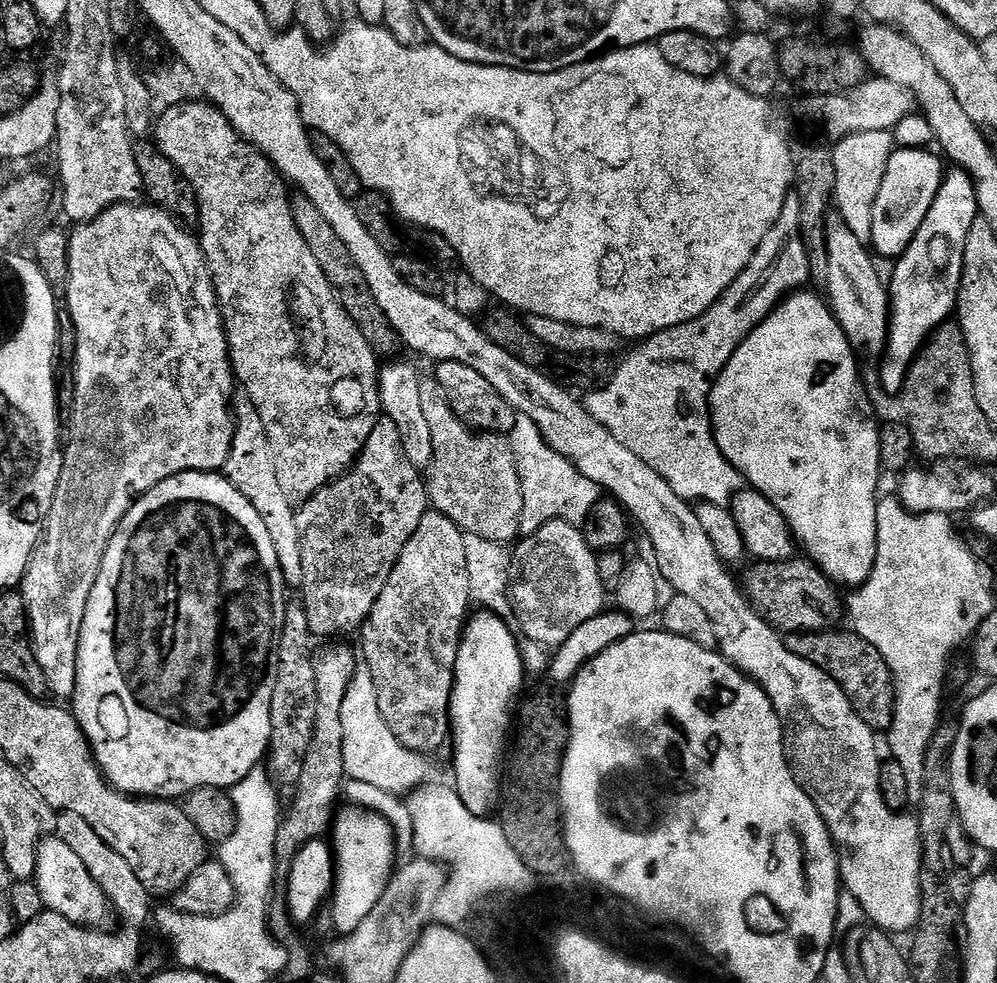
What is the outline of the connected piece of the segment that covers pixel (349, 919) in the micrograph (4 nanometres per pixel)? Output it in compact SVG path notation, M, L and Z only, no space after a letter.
M344 806L335 813L334 819L334 832L336 828L336 844L334 843L334 891L330 896L330 908L332 904L332 920L336 924L340 924L337 926L336 934L337 935L348 935L353 933L356 929L356 925L360 924L365 920L365 918L370 914L370 910L374 910L374 906L378 903L378 901L382 898L382 894L386 889L388 889L388 881L392 879L394 875L394 869L397 867L398 859L397 859L397 850L396 850L396 838L395 834L392 832L391 826L388 824L386 818L379 816L376 812L365 811L359 807L353 806Z

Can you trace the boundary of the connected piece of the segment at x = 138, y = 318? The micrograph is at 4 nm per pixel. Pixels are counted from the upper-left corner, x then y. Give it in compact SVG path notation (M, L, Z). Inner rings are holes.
M148 202L134 204L116 204L108 208L98 218L81 224L70 235L70 282L66 307L72 315L72 324L76 327L76 389L72 392L72 413L66 416L66 443L64 444L64 461L62 478L58 478L58 490L54 494L48 523L36 553L33 554L28 569L18 589L24 598L28 611L28 623L32 638L32 649L46 674L49 693L57 701L68 702L75 697L78 682L78 642L82 630L82 618L86 618L86 602L90 602L90 590L98 582L98 570L102 570L102 558L116 533L116 527L122 522L125 514L133 504L151 488L158 486L166 478L183 472L219 473L228 461L232 449L232 439L236 433L232 396L234 373L232 358L228 352L228 335L224 332L224 315L220 313L220 303L216 297L216 287L210 274L210 266L200 249L200 241L192 236L187 227L163 208Z

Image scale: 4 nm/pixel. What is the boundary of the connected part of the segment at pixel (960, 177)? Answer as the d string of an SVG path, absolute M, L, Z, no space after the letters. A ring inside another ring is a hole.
M953 167L945 175L942 186L934 198L934 206L930 206L930 214L926 214L926 222L914 234L910 246L904 255L895 261L896 269L890 276L890 319L888 322L888 345L879 361L880 384L888 392L903 393L904 383L908 377L908 369L916 360L925 340L936 331L940 325L955 313L960 283L964 273L964 255L966 254L966 234L970 234L970 226L974 226L976 217L980 215L978 198L974 194L974 182L962 169Z

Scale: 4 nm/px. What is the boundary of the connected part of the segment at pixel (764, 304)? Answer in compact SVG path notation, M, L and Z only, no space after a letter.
M789 194L778 222L762 238L762 246L742 274L696 320L658 334L635 345L636 353L611 373L603 386L587 393L582 403L596 421L622 446L634 450L678 494L689 502L727 505L742 488L740 471L722 454L712 433L710 382L730 362L734 350L785 296L809 283L808 251L802 242L800 197Z

